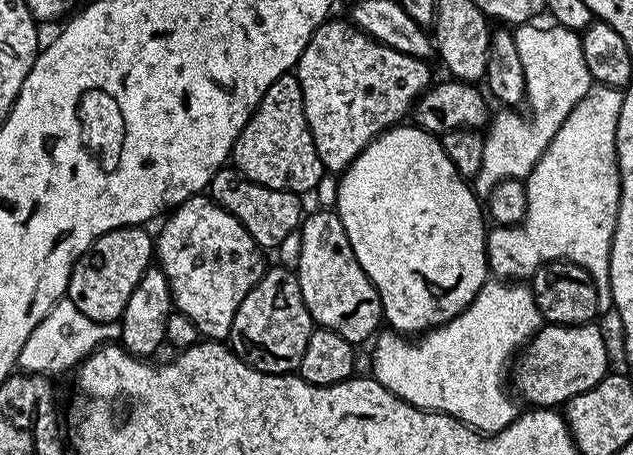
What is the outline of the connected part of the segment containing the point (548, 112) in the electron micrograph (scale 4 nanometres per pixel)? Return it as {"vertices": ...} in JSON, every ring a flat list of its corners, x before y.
{"vertices":[[526,23,513,33,515,43,519,47,519,59,523,59,523,75,527,75,525,100,527,110,529,109,529,117,524,117,521,111,501,111,505,113,494,112,492,114,483,143,483,164,471,179,471,188,478,198,487,199,495,183,503,183,503,179,528,177,535,163,539,163,543,151,547,151,551,139,555,139,555,131,563,127,563,119,571,115,575,103,579,103,579,99,583,99,583,95,587,95,587,91,594,84,592,75,587,71,587,63,583,59,580,36,570,29,548,28,540,29,537,23]]}

